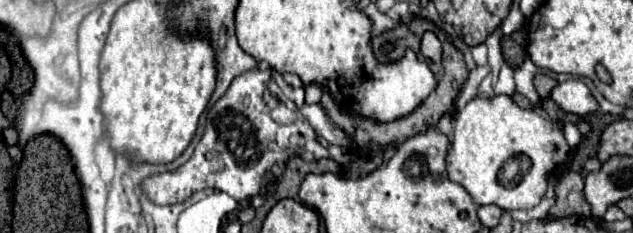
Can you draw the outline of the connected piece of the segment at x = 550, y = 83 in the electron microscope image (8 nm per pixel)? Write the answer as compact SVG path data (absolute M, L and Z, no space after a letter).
M536 75L534 83L536 83L540 99L550 99L550 93L552 93L552 87L556 87L556 81L550 79L548 75Z

